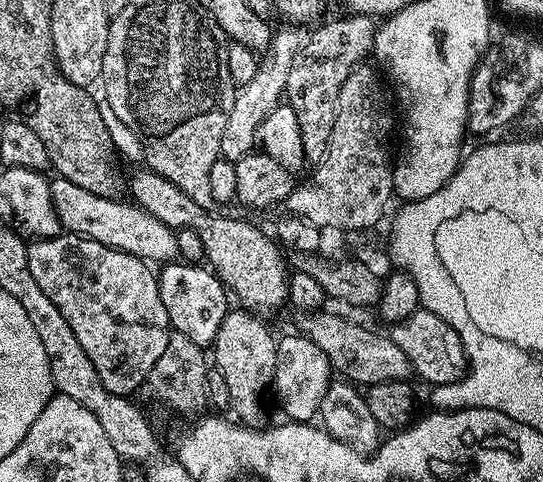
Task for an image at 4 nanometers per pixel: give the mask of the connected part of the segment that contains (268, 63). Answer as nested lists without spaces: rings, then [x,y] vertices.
[[[286,24],[283,30],[273,35],[268,49],[258,63],[256,76],[248,80],[248,84],[237,87],[232,108],[226,114],[226,127],[222,133],[220,154],[223,159],[237,160],[244,154],[249,154],[256,146],[258,125],[268,116],[272,108],[276,108],[283,101],[288,72],[292,72],[294,57],[301,52],[306,43],[308,34],[301,25]]]

